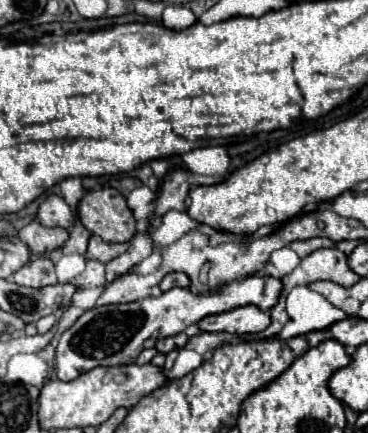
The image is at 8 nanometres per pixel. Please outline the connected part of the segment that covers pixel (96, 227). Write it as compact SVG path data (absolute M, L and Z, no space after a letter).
M114 187L86 191L76 211L82 225L104 241L124 243L136 233L136 219L128 209L124 195Z

